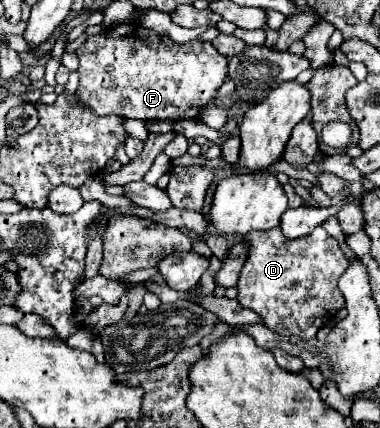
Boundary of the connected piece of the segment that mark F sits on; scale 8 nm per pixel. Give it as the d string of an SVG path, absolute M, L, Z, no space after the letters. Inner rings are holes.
M120 24L98 36L88 36L88 40L76 50L76 54L80 58L78 98L98 116L120 114L126 118L166 122L194 118L216 96L228 74L228 58L218 54L210 42L196 38L186 44L176 44L166 36L156 36L156 32L140 28L138 24Z

